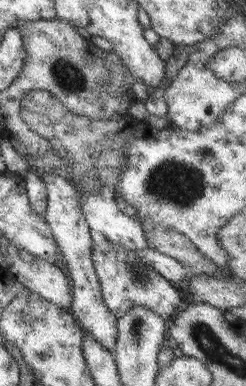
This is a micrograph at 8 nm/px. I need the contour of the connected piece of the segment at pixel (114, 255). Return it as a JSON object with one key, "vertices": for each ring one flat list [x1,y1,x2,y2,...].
{"vertices":[[105,238,102,243,93,244,91,258,101,285,104,304,114,312,116,319,128,313,134,305,148,307,162,319,174,319,174,315,189,301,188,297,184,299,177,285,162,277,156,270,152,270,150,265,142,262,136,250,125,248]]}

